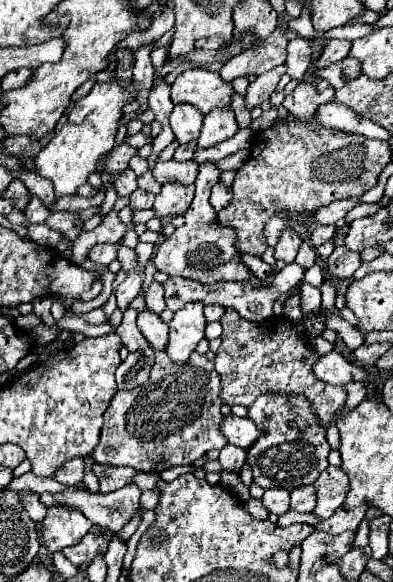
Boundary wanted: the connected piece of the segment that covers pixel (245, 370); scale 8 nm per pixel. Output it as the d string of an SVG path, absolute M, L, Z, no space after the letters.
M235 310L225 312L219 322L223 326L223 344L215 356L215 370L221 376L221 398L227 404L251 406L257 396L267 390L305 394L309 402L313 402L315 414L323 426L327 426L331 416L343 408L345 388L325 384L313 376L311 364L317 360L317 354L307 348L305 332L297 322L283 316L273 316L263 322L249 322Z

